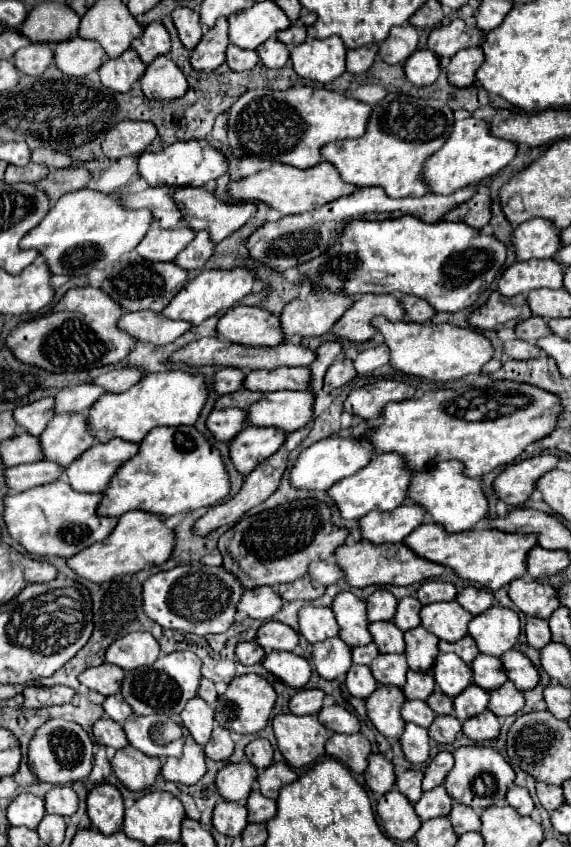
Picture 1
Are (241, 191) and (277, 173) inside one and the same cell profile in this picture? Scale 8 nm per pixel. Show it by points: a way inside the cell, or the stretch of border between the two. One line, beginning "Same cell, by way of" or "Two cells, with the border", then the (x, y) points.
Same cell, by way of (261, 182)

